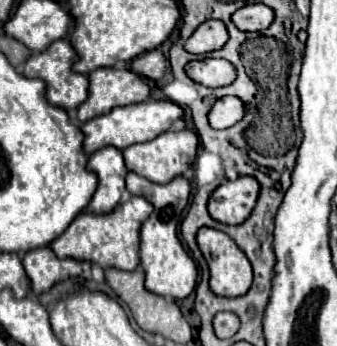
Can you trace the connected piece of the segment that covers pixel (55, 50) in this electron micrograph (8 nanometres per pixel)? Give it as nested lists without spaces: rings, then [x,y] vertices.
[[[58,39],[44,53],[34,53],[26,61],[26,67],[24,67],[24,75],[26,77],[38,77],[38,79],[42,79],[46,83],[46,97],[48,97],[48,101],[52,105],[56,105],[56,107],[66,109],[66,111],[78,109],[78,105],[88,99],[88,87],[90,87],[88,75],[76,73],[72,69],[74,59],[76,59],[76,51],[70,45],[70,41],[68,39]]]

